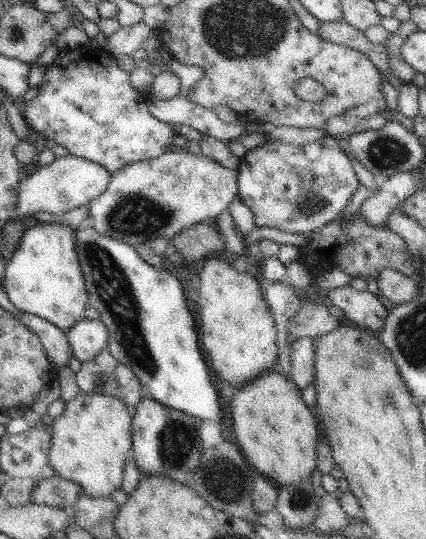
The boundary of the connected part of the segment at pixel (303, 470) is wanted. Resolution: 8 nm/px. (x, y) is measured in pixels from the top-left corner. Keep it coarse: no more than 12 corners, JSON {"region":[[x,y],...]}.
{"region":[[265,370],[236,390],[233,433],[276,487],[315,469],[316,413]]}

